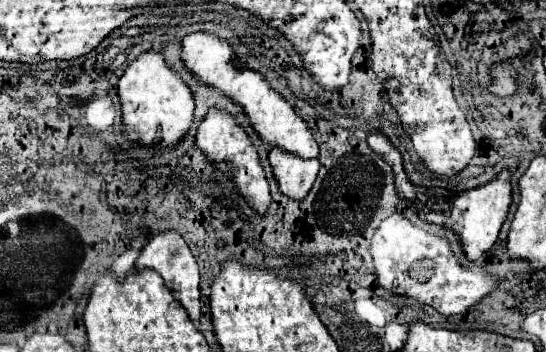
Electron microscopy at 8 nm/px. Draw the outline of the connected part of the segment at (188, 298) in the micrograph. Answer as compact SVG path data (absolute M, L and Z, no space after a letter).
M167 229L167 231L161 231L157 233L155 237L149 239L149 243L141 249L137 261L135 261L135 267L137 269L157 269L157 273L165 279L165 285L171 289L173 297L187 309L189 317L195 321L199 319L199 267L195 263L195 257L191 255L187 243L183 241L181 233L173 231L173 229Z

